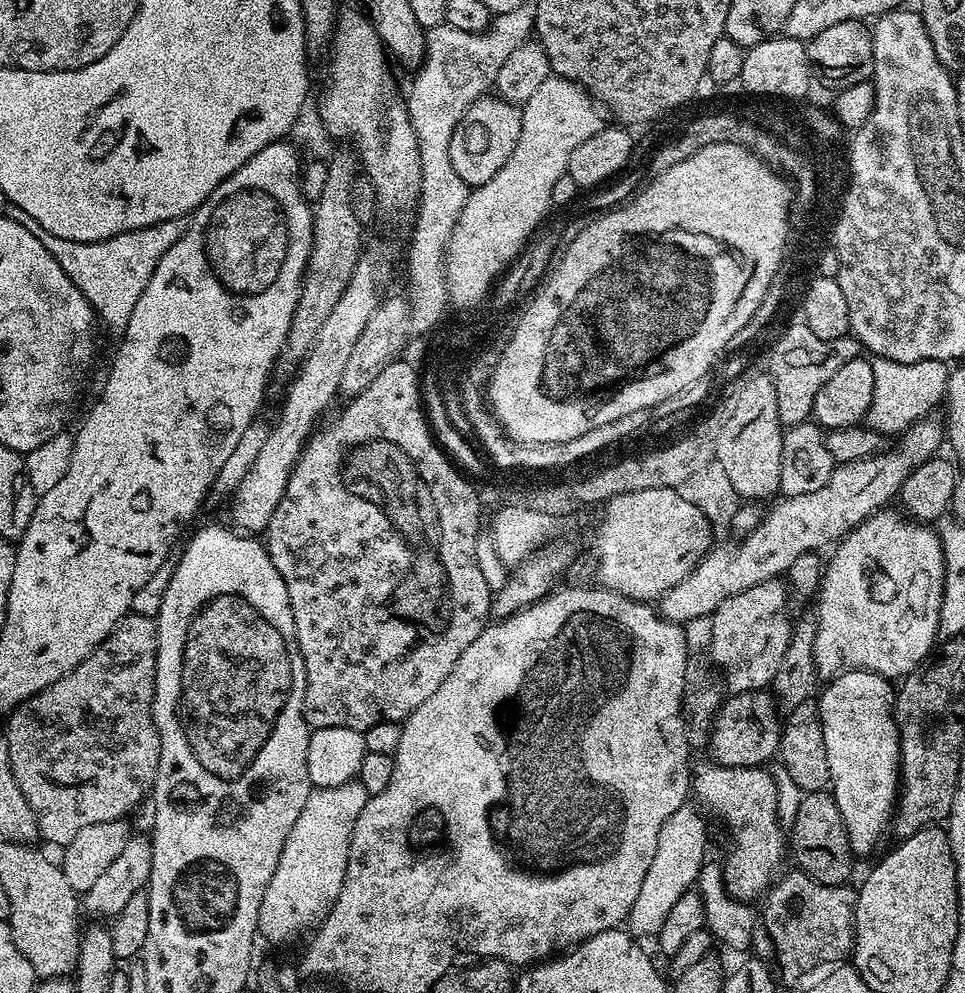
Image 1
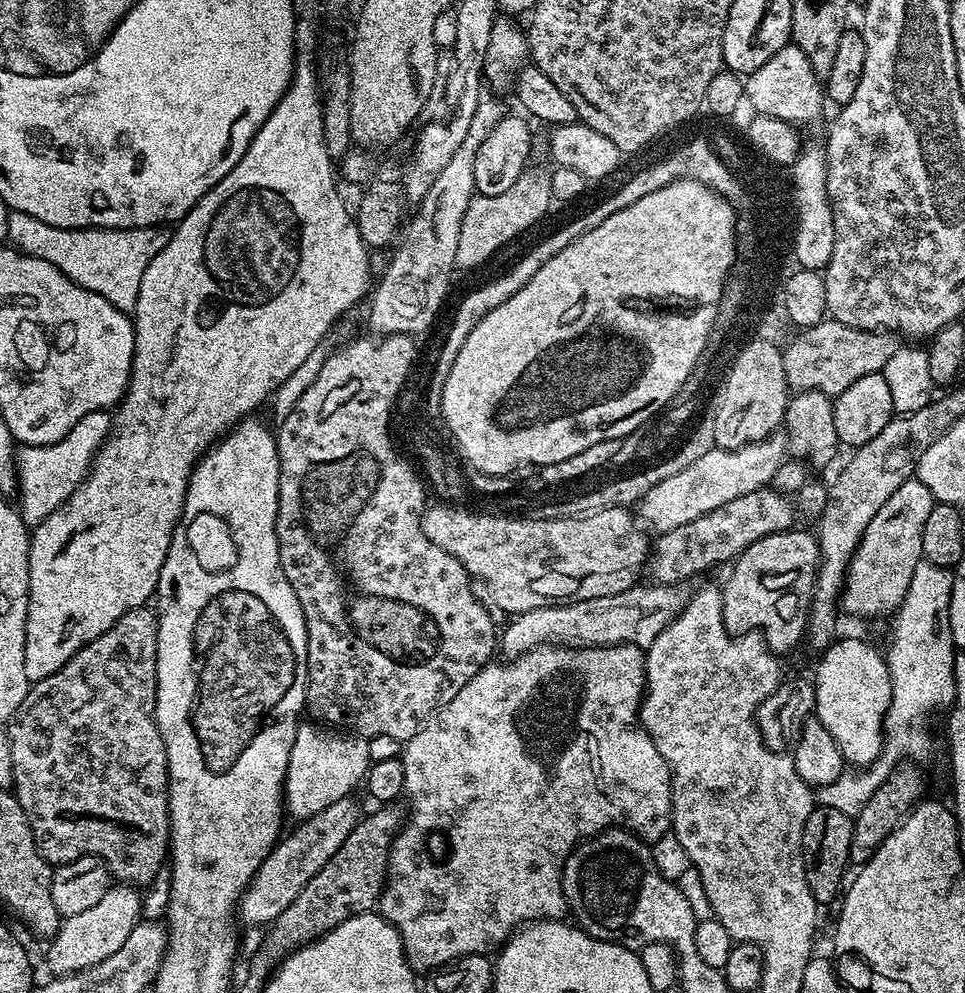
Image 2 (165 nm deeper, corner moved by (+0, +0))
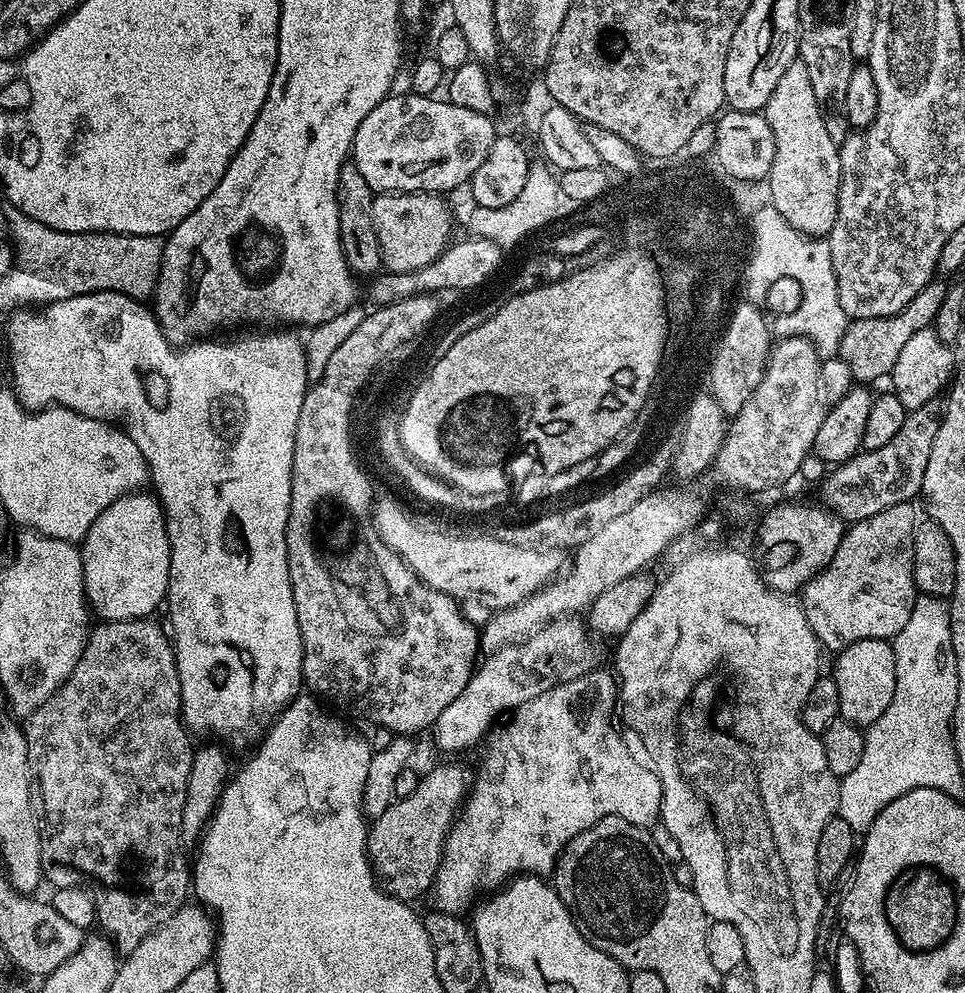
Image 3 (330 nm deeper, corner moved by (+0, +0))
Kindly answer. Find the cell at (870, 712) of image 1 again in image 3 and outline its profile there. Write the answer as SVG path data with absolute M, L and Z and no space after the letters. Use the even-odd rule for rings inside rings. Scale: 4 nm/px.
M863 640L854 642L854 646L846 646L843 650L835 653L836 665L830 669L832 680L838 686L838 696L840 702L840 716L849 720L851 724L867 726L878 722L882 714L886 711L886 706L890 706L890 698L894 698L894 650L887 640Z

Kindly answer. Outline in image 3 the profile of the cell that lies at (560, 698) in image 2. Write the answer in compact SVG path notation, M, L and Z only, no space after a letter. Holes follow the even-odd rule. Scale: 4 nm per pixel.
M604 671L588 672L584 676L574 678L570 682L562 682L558 686L546 690L546 694L538 694L538 698L530 698L530 702L518 706L507 717L507 720L509 719L508 724L502 725L503 723L501 723L487 737L486 743L483 745L483 748L485 747L484 761L480 764L480 773L477 776L475 773L474 779L470 784L468 798L465 800L463 808L460 809L458 819L452 823L452 828L448 832L448 837L444 843L444 853L440 859L438 872L430 889L430 897L432 896L433 902L436 903L433 905L439 911L449 912L452 916L460 916L473 907L474 901L481 895L479 892L483 888L496 890L501 886L507 885L513 878L525 874L541 878L547 877L555 869L556 860L560 857L560 852L564 847L577 834L586 831L590 826L600 823L601 820L605 820L608 816L617 816L625 820L627 824L647 829L651 829L660 820L660 807L662 806L660 779L643 759L640 759L641 761L636 760L635 754L628 752L623 738L620 737L619 730L612 725L612 712L614 716L618 708L618 681L611 671Z

